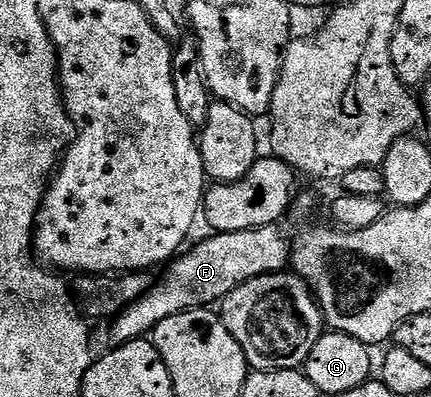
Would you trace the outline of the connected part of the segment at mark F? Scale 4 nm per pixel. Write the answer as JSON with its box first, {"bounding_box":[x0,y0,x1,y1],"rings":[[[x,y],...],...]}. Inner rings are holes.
{"bounding_box":[111,225,292,344],"rings":[[[272,225],[257,229],[245,229],[241,233],[211,233],[208,234],[208,239],[201,240],[196,247],[188,246],[182,254],[170,260],[162,268],[163,276],[156,283],[154,280],[138,299],[133,300],[128,307],[124,307],[118,315],[114,316],[112,323],[115,324],[111,327],[111,335],[115,338],[114,342],[116,344],[128,343],[130,339],[150,336],[155,327],[161,325],[161,321],[165,321],[165,317],[173,317],[182,311],[210,308],[222,301],[230,291],[237,289],[237,285],[241,285],[253,277],[282,272],[288,266],[292,244],[278,231],[279,229],[278,226]]]}

